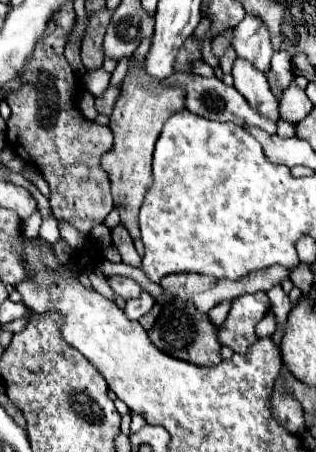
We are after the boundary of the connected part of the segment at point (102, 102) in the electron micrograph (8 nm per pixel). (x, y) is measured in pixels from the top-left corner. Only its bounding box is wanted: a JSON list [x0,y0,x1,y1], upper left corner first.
[96,83,122,115]

